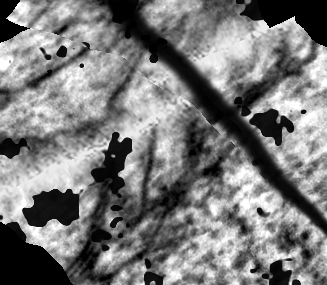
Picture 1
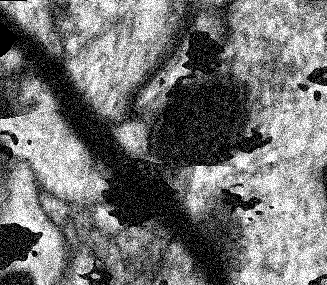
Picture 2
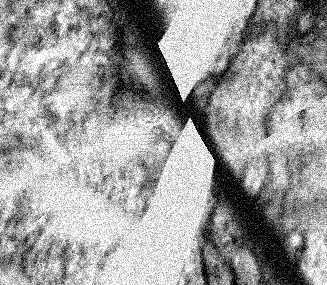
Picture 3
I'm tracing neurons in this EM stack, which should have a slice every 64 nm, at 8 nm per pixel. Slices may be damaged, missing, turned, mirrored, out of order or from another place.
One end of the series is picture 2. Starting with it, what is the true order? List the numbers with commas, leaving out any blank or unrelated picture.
2, 3, 1

